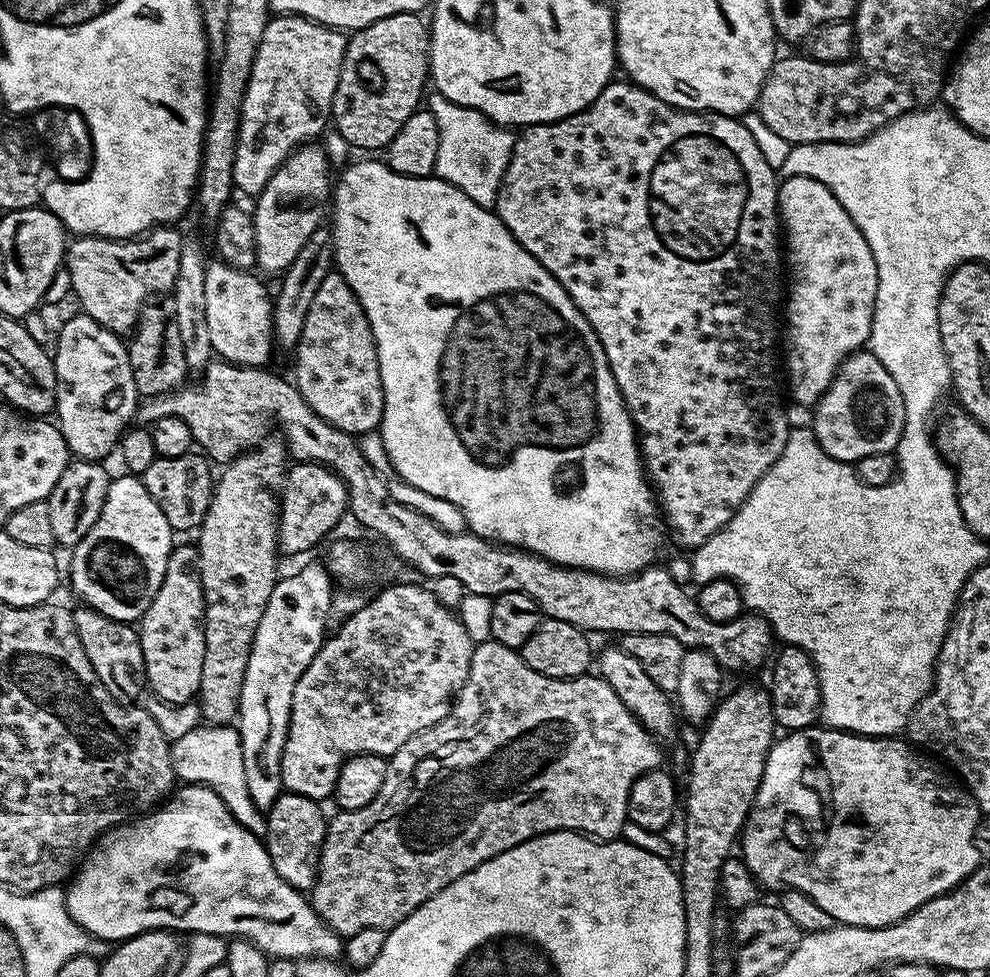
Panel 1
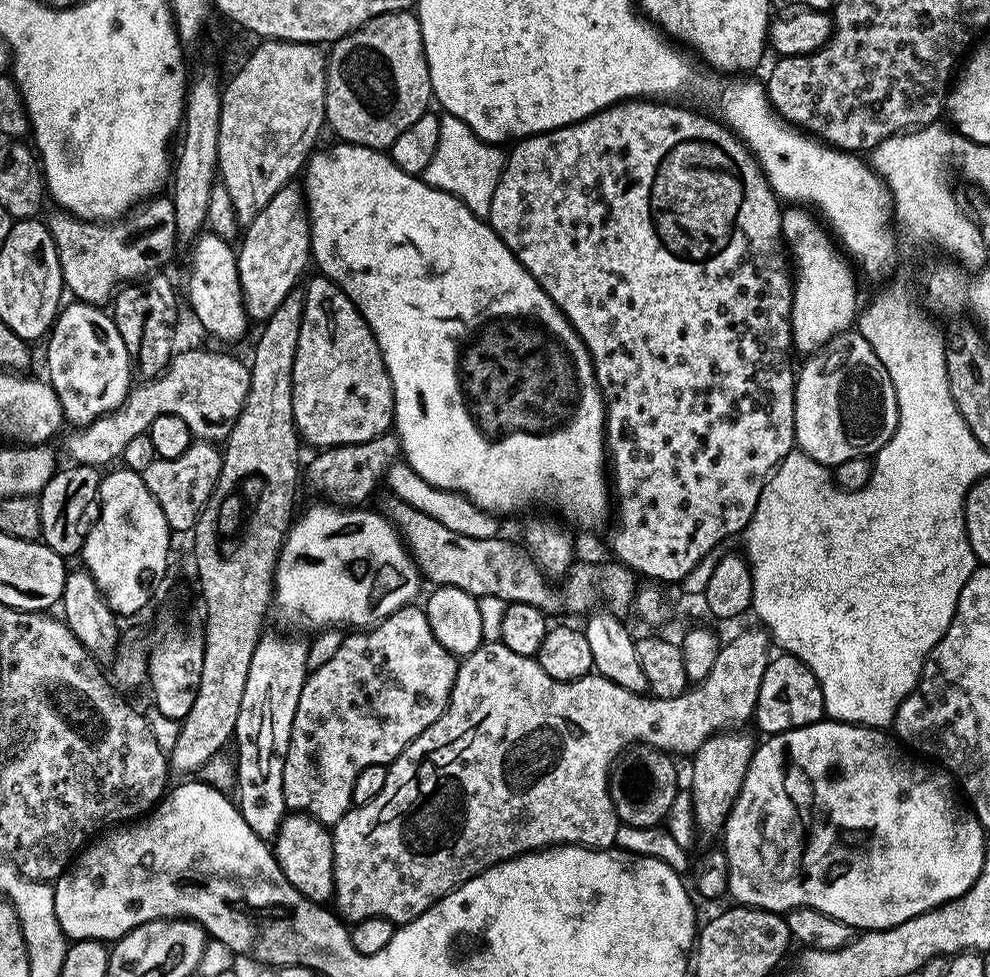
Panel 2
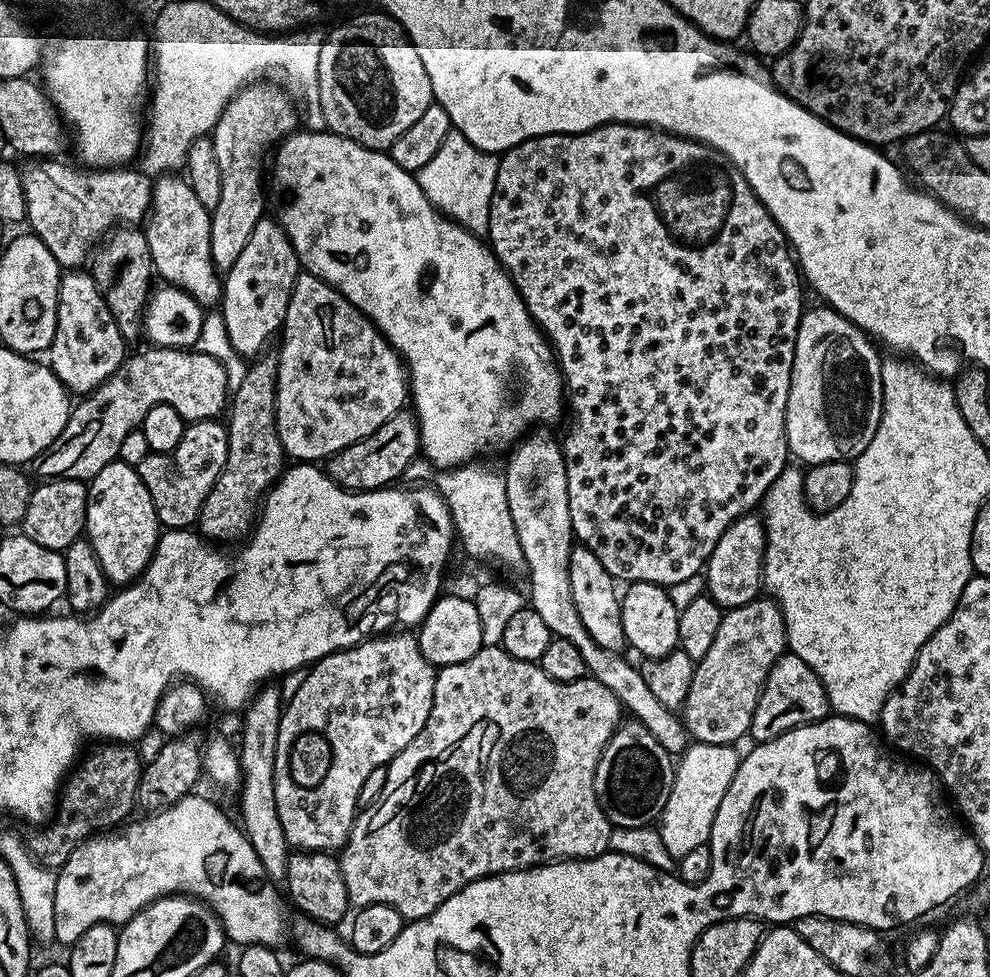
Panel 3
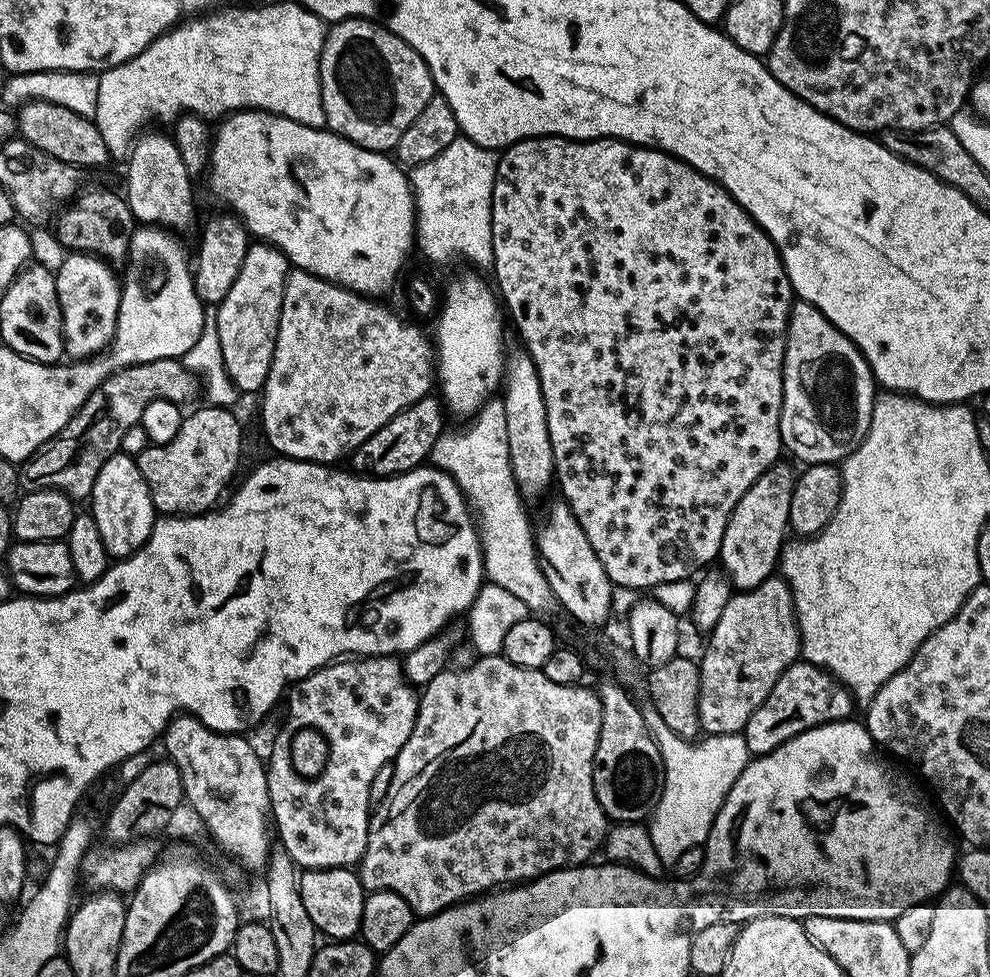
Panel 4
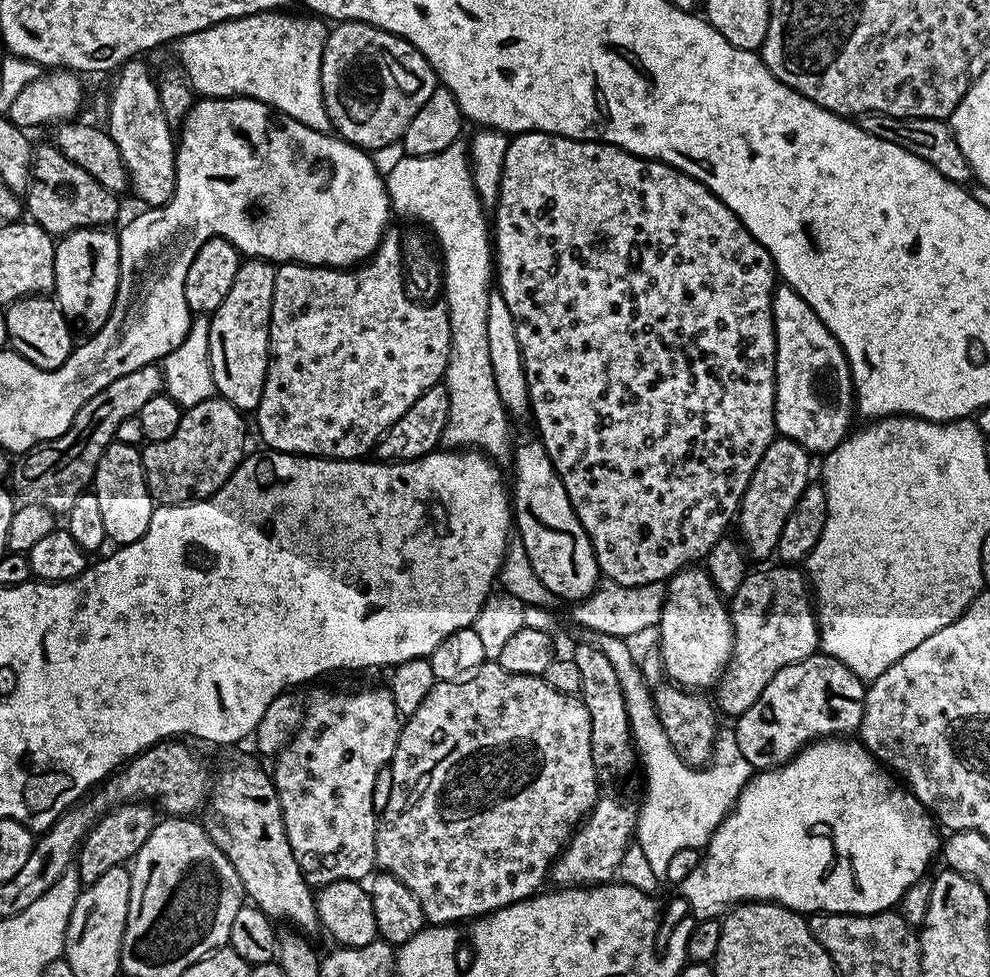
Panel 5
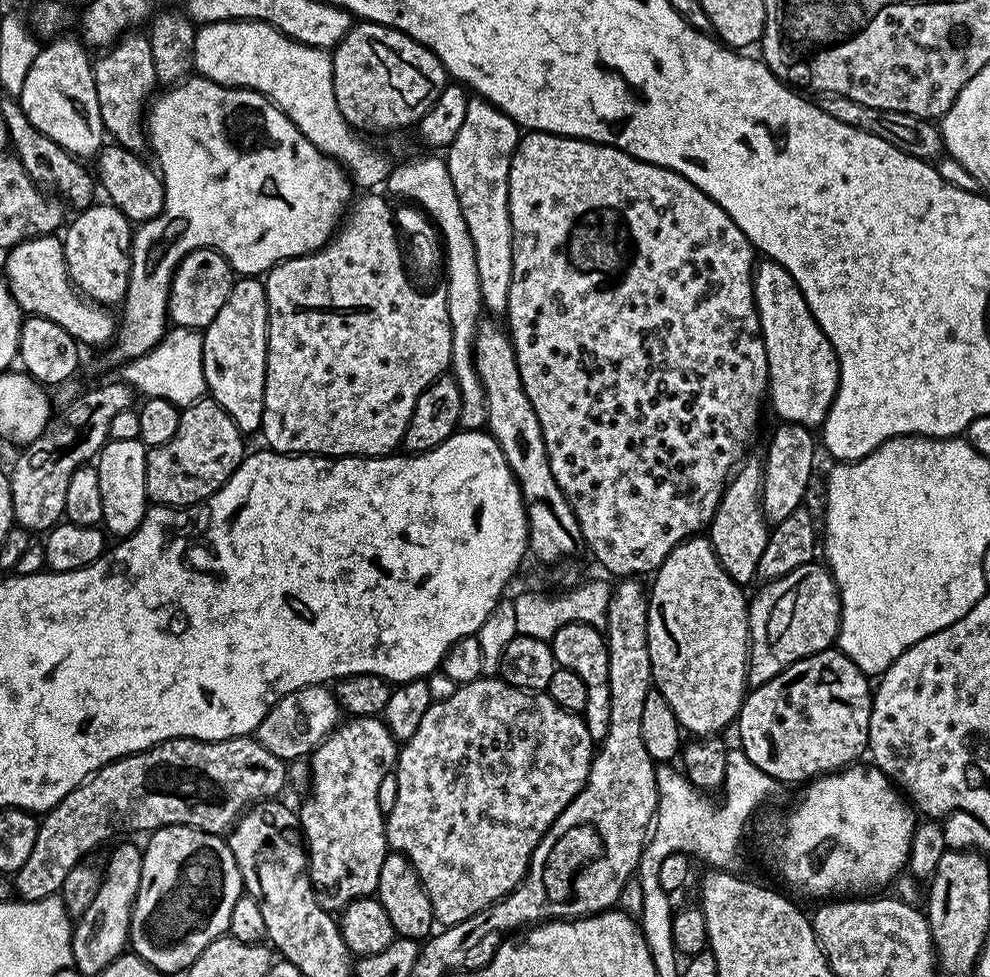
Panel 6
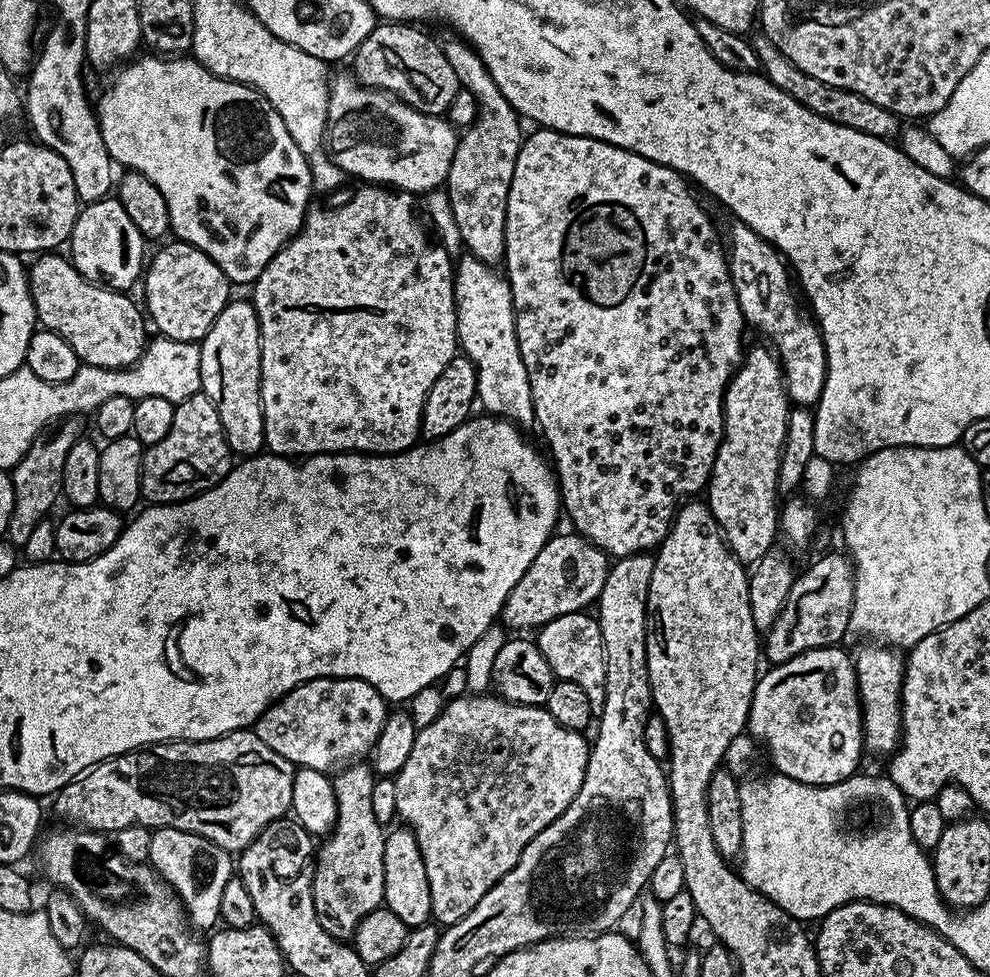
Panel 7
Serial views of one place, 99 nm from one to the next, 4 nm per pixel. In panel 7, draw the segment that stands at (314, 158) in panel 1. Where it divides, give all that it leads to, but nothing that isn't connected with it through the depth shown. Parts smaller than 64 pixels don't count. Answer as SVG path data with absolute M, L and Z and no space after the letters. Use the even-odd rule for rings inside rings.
M229 299L228 305L222 310L222 314L218 314L218 318L214 318L214 326L210 326L199 345L202 354L200 387L210 398L210 402L214 402L222 418L228 448L240 458L257 455L264 448L264 415L260 405L260 327L251 299Z

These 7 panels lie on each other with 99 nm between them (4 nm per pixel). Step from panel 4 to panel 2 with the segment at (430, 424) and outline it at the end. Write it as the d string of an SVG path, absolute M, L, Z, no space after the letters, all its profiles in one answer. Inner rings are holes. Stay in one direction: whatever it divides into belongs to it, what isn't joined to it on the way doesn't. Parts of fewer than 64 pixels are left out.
M385 434L374 438L370 442L362 442L361 444L343 444L337 448L325 448L315 453L316 457L312 461L307 461L306 467L303 469L302 476L308 484L317 492L321 501L327 502L333 506L341 508L354 508L357 506L367 505L369 502L368 495L375 490L376 487L381 487L382 481L385 479L388 467L396 461L401 455L400 442L395 435Z

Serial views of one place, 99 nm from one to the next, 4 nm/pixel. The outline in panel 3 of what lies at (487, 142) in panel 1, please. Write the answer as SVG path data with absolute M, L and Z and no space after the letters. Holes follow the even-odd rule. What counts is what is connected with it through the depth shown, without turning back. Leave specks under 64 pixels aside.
M458 131L448 133L446 142L420 172L415 173L418 186L422 186L422 194L439 212L444 213L455 224L461 224L467 232L484 234L490 222L490 202L496 189L499 159L491 152L478 150L474 142L470 142Z

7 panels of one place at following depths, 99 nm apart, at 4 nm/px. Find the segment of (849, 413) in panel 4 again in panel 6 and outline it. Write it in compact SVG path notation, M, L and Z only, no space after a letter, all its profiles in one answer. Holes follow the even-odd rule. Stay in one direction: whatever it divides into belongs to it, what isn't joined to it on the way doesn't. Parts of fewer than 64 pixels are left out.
M765 259L763 263L755 269L752 289L760 315L760 333L766 346L767 399L770 401L770 408L772 404L783 423L801 424L816 430L823 425L836 397L840 363L834 346L818 326L810 306L806 306L794 278L781 264L769 259Z

